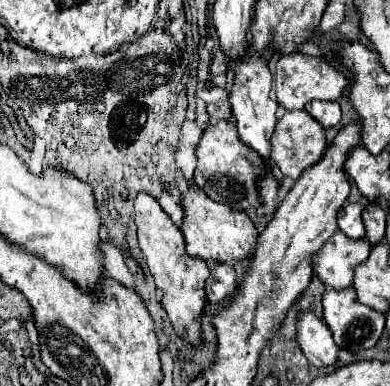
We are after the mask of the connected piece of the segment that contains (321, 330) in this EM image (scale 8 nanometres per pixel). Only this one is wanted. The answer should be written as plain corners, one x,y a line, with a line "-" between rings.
301,312
297,322
297,340
307,360
321,368
337,364
339,346
331,340
331,330
313,312

